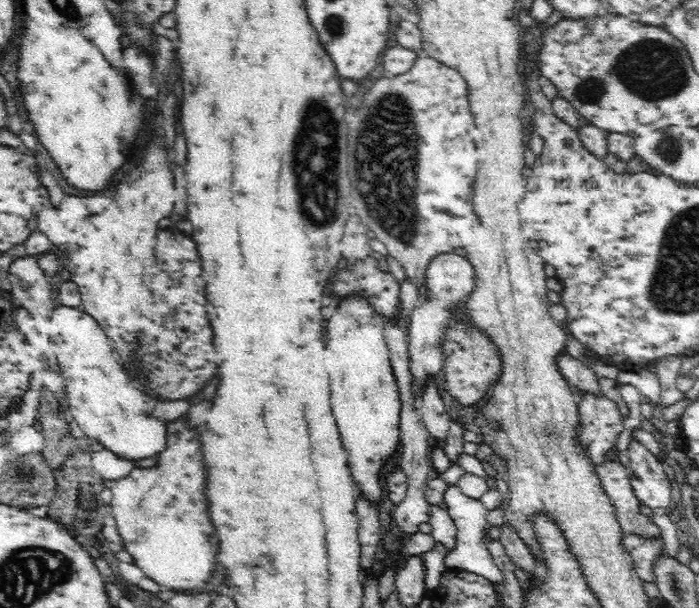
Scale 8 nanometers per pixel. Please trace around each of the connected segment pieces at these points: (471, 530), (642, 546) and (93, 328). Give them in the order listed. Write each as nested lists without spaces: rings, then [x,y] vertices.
[[[455,485],[448,486],[443,502],[446,503],[448,514],[453,518],[457,526],[456,546],[445,556],[445,566],[451,570],[464,570],[486,578],[494,584],[504,584],[504,575],[492,561],[492,555],[484,542],[483,528],[486,524],[487,509],[480,503],[473,502],[469,497],[461,494],[461,490]]]
[[[628,532],[622,536],[622,545],[633,558],[634,567],[640,581],[654,583],[654,572],[656,572],[654,571],[654,564],[658,562],[657,558],[665,552],[661,536],[648,540]]]
[[[63,304],[54,307],[54,312],[50,316],[50,330],[52,330],[50,332],[52,344],[56,346],[54,356],[62,368],[62,378],[65,378],[65,390],[67,391],[65,407],[71,414],[70,420],[76,422],[82,430],[86,430],[86,436],[100,440],[104,448],[108,448],[110,452],[128,462],[152,458],[166,450],[168,424],[188,412],[192,406],[188,399],[177,401],[158,399],[134,387],[124,372],[112,341],[96,319],[82,308],[68,307]]]

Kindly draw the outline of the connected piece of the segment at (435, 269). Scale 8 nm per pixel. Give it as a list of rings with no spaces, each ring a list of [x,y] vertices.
[[[438,254],[434,256],[428,263],[425,270],[425,282],[428,286],[428,297],[425,300],[421,300],[419,306],[411,312],[410,324],[408,329],[408,354],[410,356],[410,372],[412,375],[411,384],[413,384],[413,390],[420,391],[424,389],[426,380],[436,377],[440,367],[443,366],[443,358],[439,354],[439,336],[443,334],[443,324],[447,322],[447,307],[458,306],[464,304],[468,295],[474,286],[475,270],[470,264],[470,261],[463,256],[457,254]]]

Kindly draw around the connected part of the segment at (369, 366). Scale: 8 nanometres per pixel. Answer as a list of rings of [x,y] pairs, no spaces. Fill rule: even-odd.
[[[346,298],[339,302],[336,312],[328,319],[326,324],[326,370],[330,374],[330,404],[332,414],[336,418],[336,426],[342,438],[342,446],[348,460],[348,474],[356,484],[358,496],[369,500],[378,507],[382,504],[382,484],[380,484],[380,470],[390,460],[398,448],[398,414],[401,413],[400,390],[394,369],[391,366],[389,350],[385,339],[384,329],[386,321],[381,316],[376,316],[370,306],[359,298]]]

